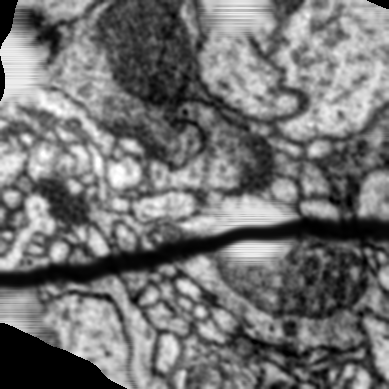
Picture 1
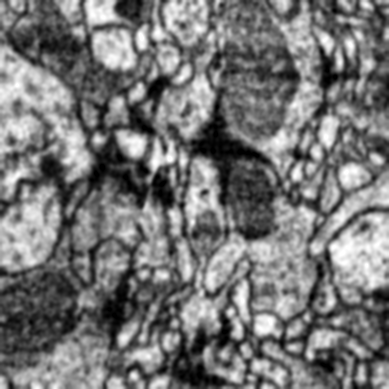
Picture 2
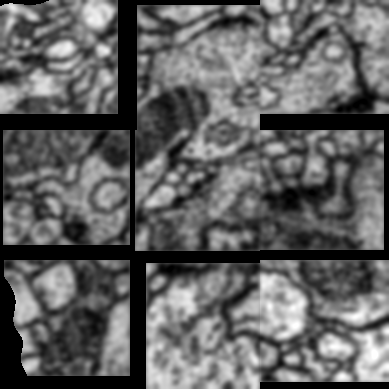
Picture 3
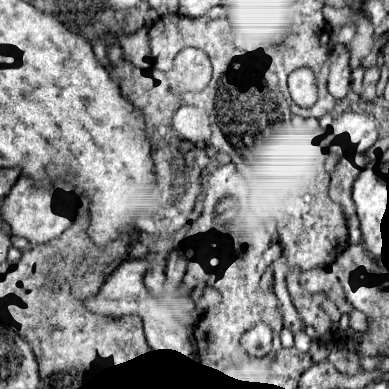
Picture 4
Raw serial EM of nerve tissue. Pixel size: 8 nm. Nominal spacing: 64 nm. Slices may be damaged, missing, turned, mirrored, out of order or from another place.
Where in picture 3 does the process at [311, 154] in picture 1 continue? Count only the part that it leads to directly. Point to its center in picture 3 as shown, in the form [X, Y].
[125, 282]

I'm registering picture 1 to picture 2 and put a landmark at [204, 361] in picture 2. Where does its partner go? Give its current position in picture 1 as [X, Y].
[37, 192]

